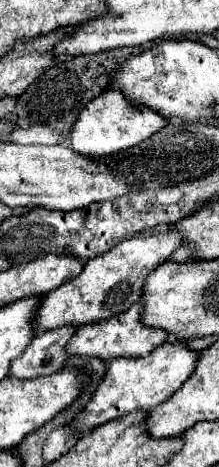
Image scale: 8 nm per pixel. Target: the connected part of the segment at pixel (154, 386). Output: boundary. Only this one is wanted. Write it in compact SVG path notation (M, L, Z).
M176 339L172 343L166 341L164 345L158 345L146 357L112 359L108 363L108 373L106 373L104 381L98 385L96 393L84 405L84 409L80 413L76 413L74 429L88 431L88 429L104 425L112 419L118 419L130 411L136 411L136 409L148 411L148 409L164 403L192 375L196 361L198 361L198 353L194 349L190 349L184 341L176 341Z

